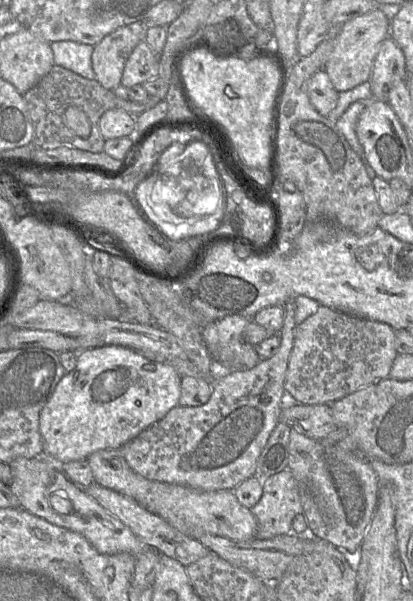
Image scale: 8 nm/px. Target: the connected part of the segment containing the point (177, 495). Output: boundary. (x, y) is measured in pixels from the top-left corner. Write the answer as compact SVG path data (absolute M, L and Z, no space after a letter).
M120 449L96 451L86 460L93 472L95 484L132 498L190 538L198 540L204 534L212 534L246 542L256 537L257 520L251 510L238 501L233 490L207 492L185 485L148 480L129 467Z

